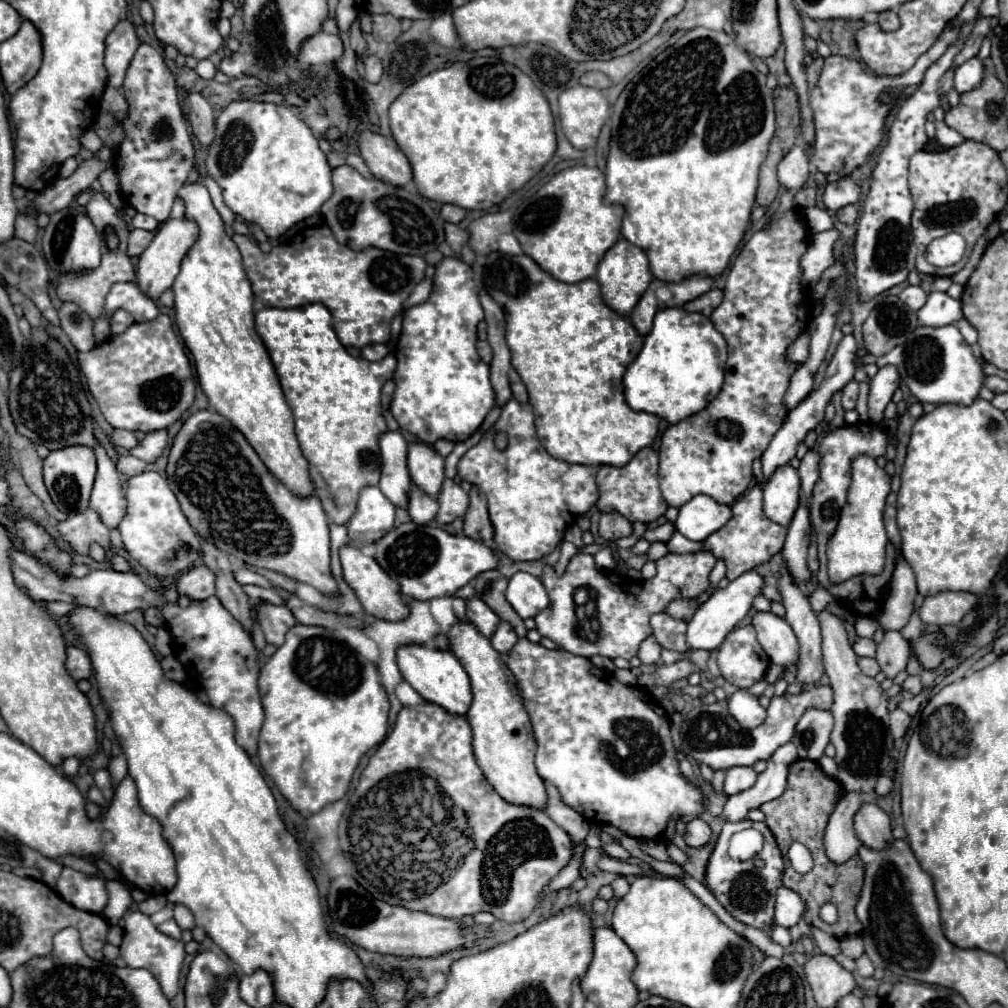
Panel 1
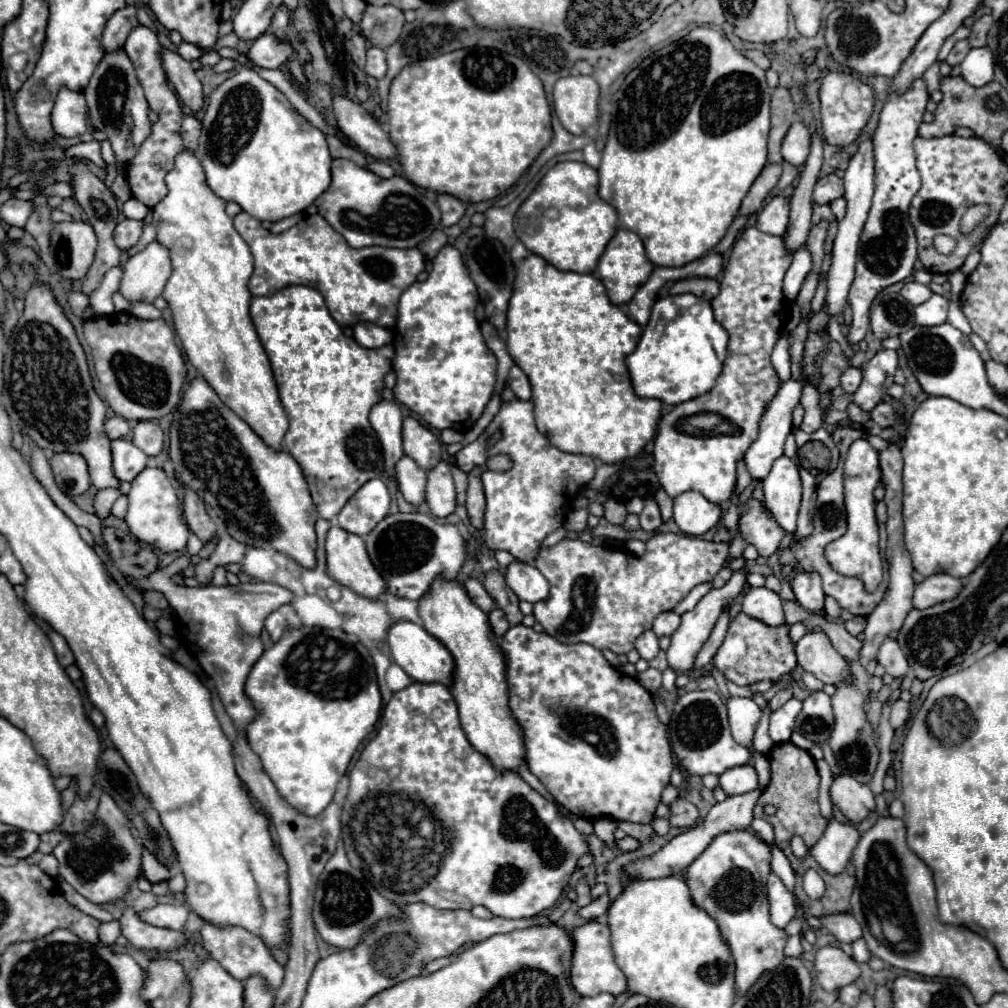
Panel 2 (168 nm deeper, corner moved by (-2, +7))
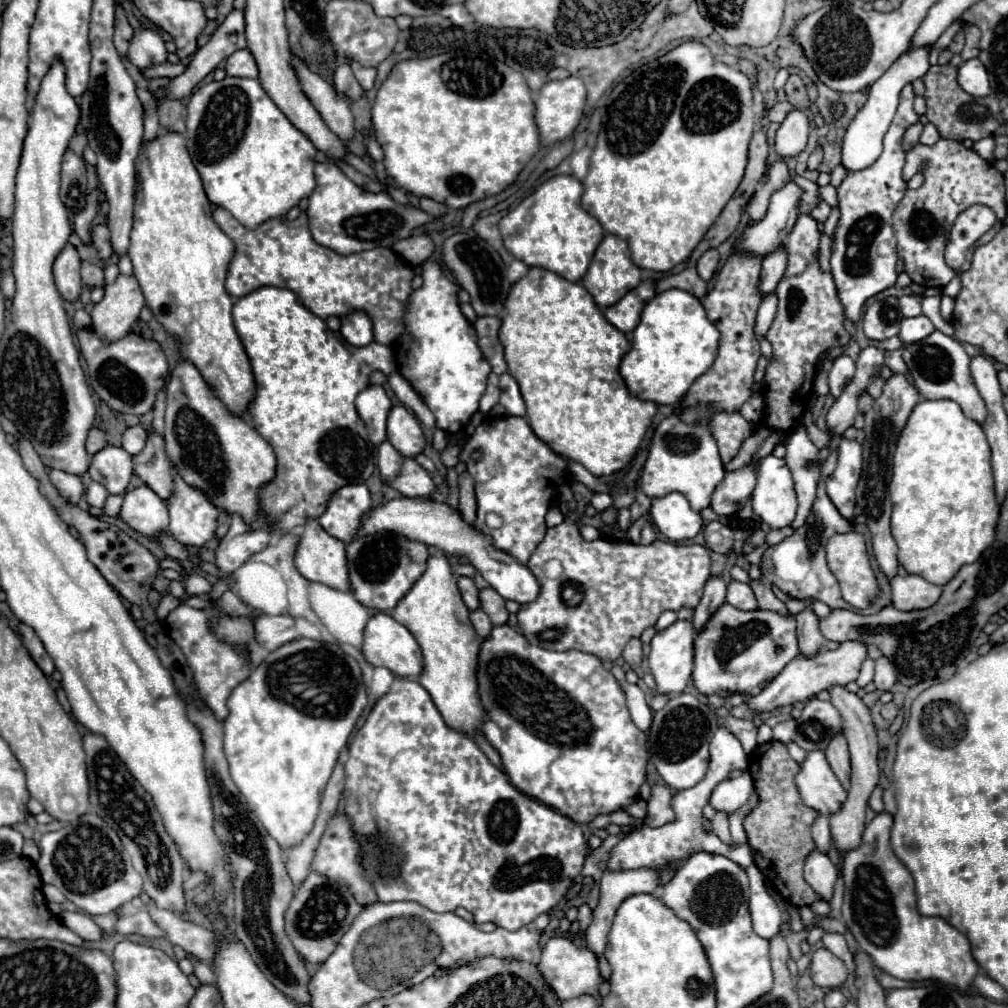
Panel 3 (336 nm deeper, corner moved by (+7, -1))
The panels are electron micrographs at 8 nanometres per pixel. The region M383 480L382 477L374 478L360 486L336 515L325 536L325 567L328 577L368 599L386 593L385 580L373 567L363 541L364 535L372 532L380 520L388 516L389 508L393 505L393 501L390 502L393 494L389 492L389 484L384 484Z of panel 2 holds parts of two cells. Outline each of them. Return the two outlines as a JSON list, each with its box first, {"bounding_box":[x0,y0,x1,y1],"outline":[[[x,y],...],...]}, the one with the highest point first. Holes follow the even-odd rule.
[{"bounding_box":[336,477,393,537],"outline":[[[382,477],[374,478],[360,486],[336,515],[337,526],[360,537],[372,532],[380,520],[388,516],[393,505],[393,501],[390,502],[393,494],[383,480]]]},{"bounding_box":[325,522,386,599],"outline":[[[332,522],[330,529],[325,536],[325,559],[326,572],[338,584],[351,588],[354,593],[363,598],[375,599],[380,594],[386,593],[385,580],[373,567],[364,545],[363,537],[351,532],[346,532]]]}]

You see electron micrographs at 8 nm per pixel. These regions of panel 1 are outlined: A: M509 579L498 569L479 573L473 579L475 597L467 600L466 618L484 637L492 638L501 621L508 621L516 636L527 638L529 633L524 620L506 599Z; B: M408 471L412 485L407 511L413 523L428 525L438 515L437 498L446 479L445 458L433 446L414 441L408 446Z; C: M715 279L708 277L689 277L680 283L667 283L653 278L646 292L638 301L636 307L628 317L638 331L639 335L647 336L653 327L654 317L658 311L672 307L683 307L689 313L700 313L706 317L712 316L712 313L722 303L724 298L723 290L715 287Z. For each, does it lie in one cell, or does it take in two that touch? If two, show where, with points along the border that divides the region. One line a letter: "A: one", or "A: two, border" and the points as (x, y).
A: two, border (475, 595), (488, 607), (501, 620)
B: two, border (412, 484), (424, 492), (436, 498)
C: two, border (714, 286), (698, 296), (682, 306)

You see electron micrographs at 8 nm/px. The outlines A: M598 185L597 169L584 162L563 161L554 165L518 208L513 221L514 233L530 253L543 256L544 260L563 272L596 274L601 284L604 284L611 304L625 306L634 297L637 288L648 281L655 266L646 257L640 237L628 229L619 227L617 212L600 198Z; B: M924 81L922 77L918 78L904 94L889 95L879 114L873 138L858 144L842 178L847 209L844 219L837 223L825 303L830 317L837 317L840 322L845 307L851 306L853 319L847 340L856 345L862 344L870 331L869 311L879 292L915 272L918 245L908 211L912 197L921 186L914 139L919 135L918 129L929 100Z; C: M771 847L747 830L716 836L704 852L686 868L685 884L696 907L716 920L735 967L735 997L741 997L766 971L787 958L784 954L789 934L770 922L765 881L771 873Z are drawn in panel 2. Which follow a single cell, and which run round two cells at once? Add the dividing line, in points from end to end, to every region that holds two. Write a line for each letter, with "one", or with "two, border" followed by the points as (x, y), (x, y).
A: two, border (619, 227), (613, 233), (599, 256), (595, 273)
B: two, border (873, 138), (873, 193), (867, 216), (859, 233), (854, 272), (847, 290), (847, 304)
C: one

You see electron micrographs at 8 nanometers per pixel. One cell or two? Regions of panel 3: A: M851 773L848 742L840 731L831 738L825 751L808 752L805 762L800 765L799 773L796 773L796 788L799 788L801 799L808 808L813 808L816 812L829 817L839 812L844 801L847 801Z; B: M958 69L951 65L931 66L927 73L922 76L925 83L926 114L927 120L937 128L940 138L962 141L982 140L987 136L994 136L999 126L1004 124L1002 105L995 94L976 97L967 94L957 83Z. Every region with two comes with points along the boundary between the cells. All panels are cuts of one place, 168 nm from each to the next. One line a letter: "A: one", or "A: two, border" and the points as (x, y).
A: two, border (824, 751), (826, 762), (831, 771), (847, 789)
B: one

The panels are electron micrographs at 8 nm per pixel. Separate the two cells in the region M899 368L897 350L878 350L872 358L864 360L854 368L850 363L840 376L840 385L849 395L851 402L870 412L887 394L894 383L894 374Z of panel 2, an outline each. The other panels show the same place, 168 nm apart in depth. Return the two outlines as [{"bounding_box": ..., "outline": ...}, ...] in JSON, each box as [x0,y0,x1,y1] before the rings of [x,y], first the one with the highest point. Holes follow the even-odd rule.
[{"bounding_box":[851,350,899,412],"outline":[[[878,350],[872,358],[864,360],[861,364],[862,381],[851,402],[870,412],[887,394],[888,388],[894,383],[894,374],[899,368],[897,350]]]},{"bounding_box":[839,363,862,395],"outline":[[[850,363],[840,376],[839,386],[842,386],[849,395],[854,394],[862,381],[862,373],[860,365],[854,368],[854,363]]]}]

